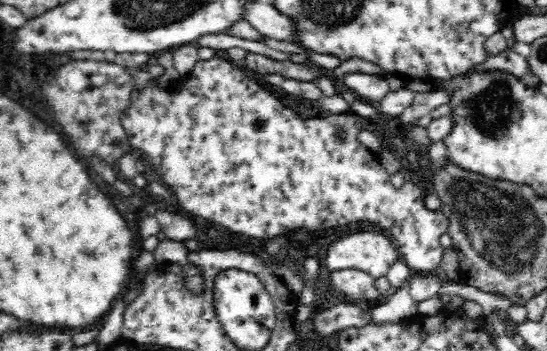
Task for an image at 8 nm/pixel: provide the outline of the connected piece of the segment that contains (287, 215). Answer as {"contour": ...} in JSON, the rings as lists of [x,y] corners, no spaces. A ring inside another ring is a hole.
{"contour":[[[218,54],[211,60],[199,59],[193,66],[193,70],[185,75],[185,90],[181,90],[177,94],[160,90],[160,88],[154,86],[152,81],[145,84],[141,90],[134,89],[133,102],[131,102],[129,109],[125,110],[125,116],[121,118],[121,123],[125,127],[131,148],[139,148],[141,152],[147,154],[149,162],[155,166],[155,172],[161,177],[163,183],[175,193],[175,198],[182,208],[191,215],[216,222],[233,232],[244,233],[255,238],[265,238],[265,234],[269,238],[273,238],[277,234],[283,234],[283,232],[295,230],[295,228],[323,230],[329,227],[347,225],[351,222],[369,222],[374,229],[390,237],[400,255],[400,259],[407,264],[413,273],[429,275],[431,272],[441,270],[441,260],[445,256],[445,248],[441,245],[441,235],[449,230],[450,218],[439,210],[433,211],[426,208],[424,203],[426,195],[421,190],[421,186],[419,188],[414,185],[403,186],[399,190],[393,187],[390,182],[390,175],[381,166],[377,154],[365,147],[359,139],[359,134],[364,130],[364,126],[349,112],[332,113],[328,117],[301,118],[299,112],[283,105],[281,101],[271,95],[257,76],[250,74],[246,69],[238,69],[226,57]],[[337,127],[345,127],[343,141],[339,141],[334,136]]]}

